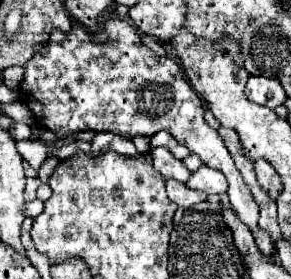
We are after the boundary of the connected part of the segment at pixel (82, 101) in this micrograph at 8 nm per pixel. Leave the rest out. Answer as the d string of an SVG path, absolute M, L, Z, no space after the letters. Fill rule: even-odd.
M107 19L99 25L99 31L105 35L105 41L97 43L91 41L91 31L85 25L73 25L71 31L63 33L59 29L53 29L49 35L47 45L43 47L41 53L35 53L27 65L25 65L25 79L19 87L21 93L21 101L33 111L35 121L45 127L55 131L57 135L65 137L71 133L79 133L85 129L93 129L93 131L117 131L121 135L125 135L125 139L133 139L137 135L155 135L157 131L165 129L169 131L177 143L185 145L191 153L199 155L199 159L211 167L221 171L227 177L229 183L229 203L235 209L237 217L251 229L255 243L259 247L259 251L267 257L271 257L275 253L275 247L271 243L271 237L267 231L261 231L257 225L259 219L259 207L249 191L249 187L245 185L239 169L233 163L233 157L229 155L223 139L219 137L219 133L215 129L211 129L207 125L207 121L203 119L203 103L197 97L197 93L193 91L193 87L189 87L189 83L183 77L181 67L169 59L169 57L159 57L155 55L151 49L147 49L141 43L141 35L137 33L137 29L133 25L129 25L123 19Z

